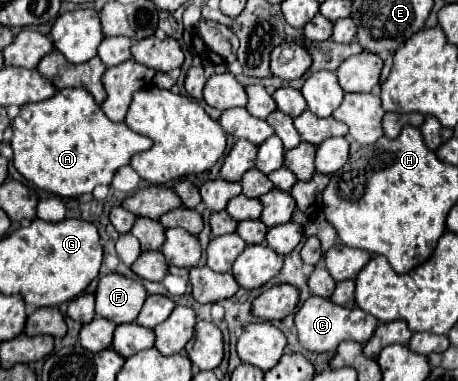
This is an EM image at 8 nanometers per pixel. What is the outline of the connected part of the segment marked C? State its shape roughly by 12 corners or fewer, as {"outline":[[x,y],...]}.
{"outline":[[308,297],[294,317],[302,347],[366,343],[376,317]]}

